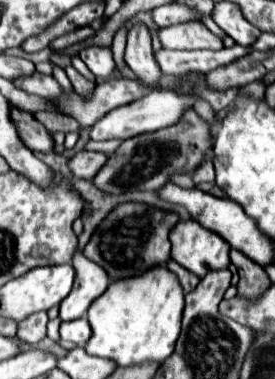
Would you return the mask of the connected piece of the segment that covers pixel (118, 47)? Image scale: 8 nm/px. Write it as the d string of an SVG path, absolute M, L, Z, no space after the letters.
M121 27L113 39L113 45L111 45L111 51L113 51L113 59L117 63L117 69L121 71L123 65L125 65L125 59L123 59L123 53L125 53L125 37L127 37L127 31L125 27Z

